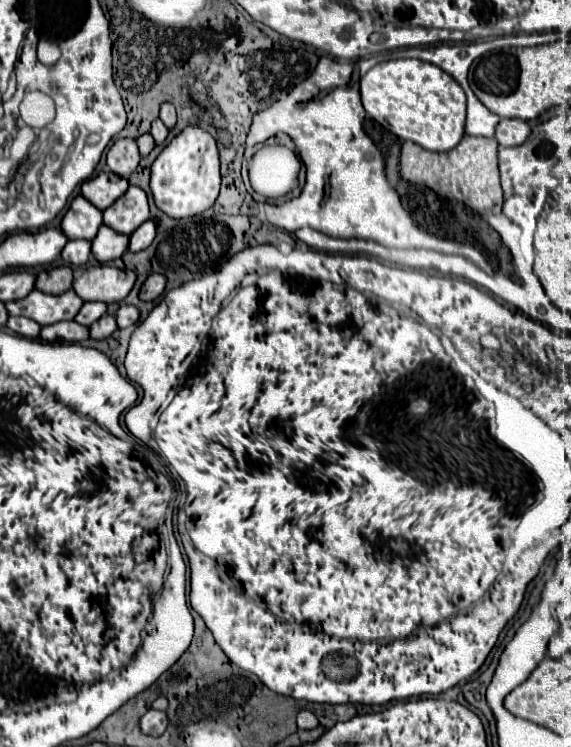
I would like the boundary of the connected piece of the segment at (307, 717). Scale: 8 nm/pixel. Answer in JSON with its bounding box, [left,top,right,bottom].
[296,710,319,730]

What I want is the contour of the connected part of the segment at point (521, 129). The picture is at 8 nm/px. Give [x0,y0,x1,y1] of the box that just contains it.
[496,118,530,146]

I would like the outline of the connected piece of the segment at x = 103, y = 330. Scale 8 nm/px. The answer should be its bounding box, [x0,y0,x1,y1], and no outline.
[90,316,118,338]

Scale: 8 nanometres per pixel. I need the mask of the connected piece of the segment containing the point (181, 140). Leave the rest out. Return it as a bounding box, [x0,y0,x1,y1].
[150,124,220,218]

